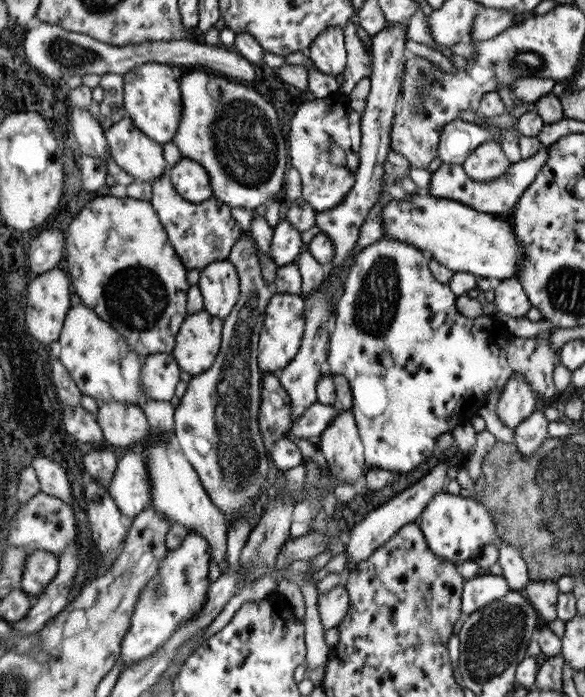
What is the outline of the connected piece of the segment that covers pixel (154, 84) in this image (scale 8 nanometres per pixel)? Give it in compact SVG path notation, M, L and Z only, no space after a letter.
M146 63L122 76L122 108L132 124L146 138L163 146L172 142L181 116L181 95L179 80L175 79L169 65Z

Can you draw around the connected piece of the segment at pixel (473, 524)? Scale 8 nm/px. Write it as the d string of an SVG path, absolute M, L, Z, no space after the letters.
M445 491L437 492L425 504L417 520L429 551L439 559L451 561L458 566L475 558L477 551L495 541L497 528L491 522L487 510L470 497L453 496Z

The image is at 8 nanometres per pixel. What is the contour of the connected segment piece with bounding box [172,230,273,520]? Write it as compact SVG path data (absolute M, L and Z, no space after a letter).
M249 230L245 233L241 233L238 239L235 241L235 244L231 247L230 253L226 258L233 266L236 271L238 278L238 289L239 296L236 300L236 303L233 305L233 308L230 310L230 313L222 319L222 329L220 334L220 348L219 352L216 354L213 364L205 372L197 374L191 377L191 380L186 386L184 394L179 398L179 403L174 407L173 411L173 434L175 434L175 440L178 440L177 446L180 448L180 452L183 453L183 456L187 459L187 462L193 467L193 471L198 475L197 478L202 485L202 488L206 491L209 496L209 501L217 508L221 514L224 514L225 520L228 520L230 517L235 517L235 515L241 515L243 513L243 506L249 506L257 499L260 492L263 491L270 482L271 474L273 468L269 460L269 455L263 447L262 438L260 432L258 431L258 408L260 405L260 380L262 375L258 369L258 364L256 363L257 356L257 343L260 328L262 327L262 322L265 314L265 307L267 306L269 297L273 294L267 291L265 287L265 282L262 280L261 272L259 268L259 263L257 259L257 246L255 241L251 237Z

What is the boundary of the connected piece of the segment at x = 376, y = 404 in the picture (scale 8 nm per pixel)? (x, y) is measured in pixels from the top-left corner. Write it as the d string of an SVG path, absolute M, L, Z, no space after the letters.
M387 236L375 239L372 243L365 245L350 264L347 278L342 284L341 296L334 304L334 327L331 329L329 337L329 345L326 359L324 360L324 368L333 375L341 375L347 379L350 393L351 406L350 413L356 422L357 434L363 445L363 454L365 466L363 475L369 470L389 470L396 475L408 473L418 464L429 458L432 453L437 453L435 449L436 438L444 432L450 432L456 426L467 424L468 420L477 413L477 410L486 402L486 396L490 390L502 390L507 384L508 378L518 372L524 376L524 380L528 382L530 389L535 393L537 400L545 400L545 398L553 398L555 395L555 387L552 381L552 372L554 366L560 362L558 354L560 348L553 348L550 345L547 336L537 335L531 338L516 337L505 329L501 322L493 322L493 317L488 313L476 316L474 319L459 314L455 306L456 296L449 290L446 284L439 284L433 276L431 276L428 268L429 257L426 253L409 246L404 242L393 240Z

